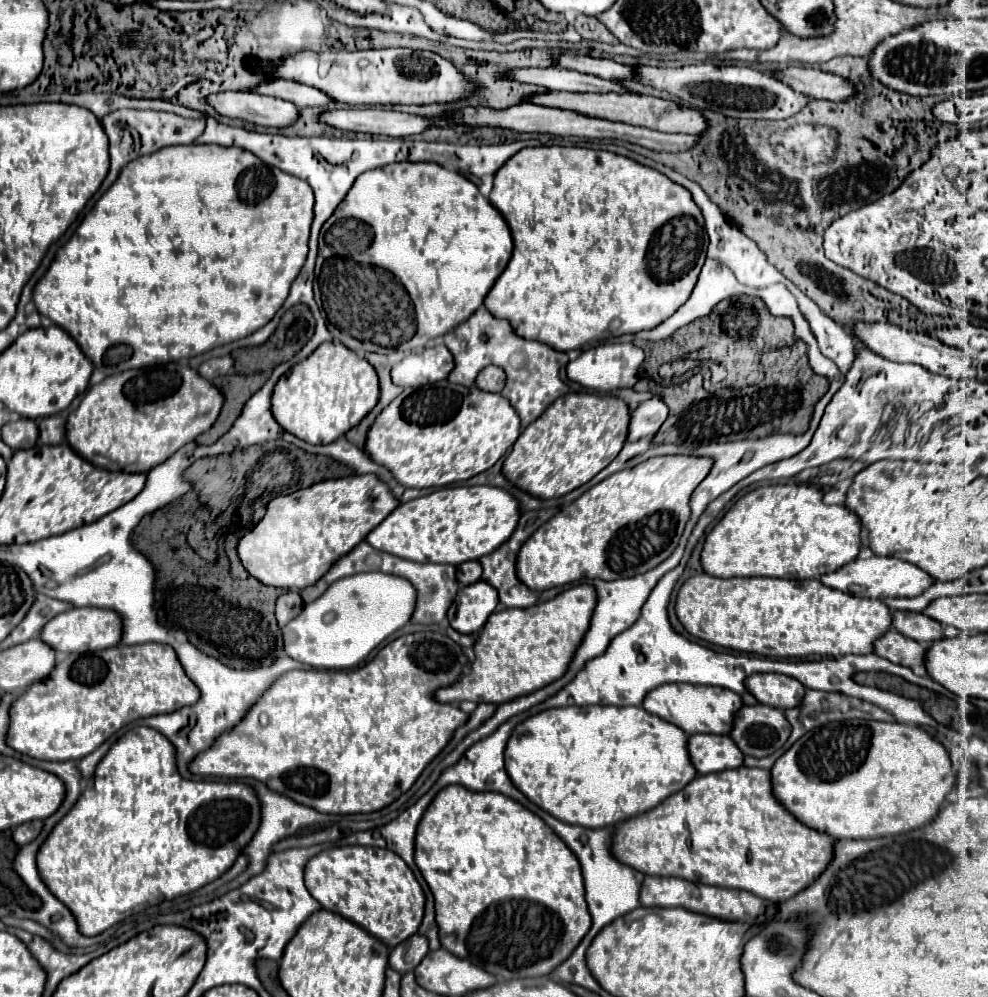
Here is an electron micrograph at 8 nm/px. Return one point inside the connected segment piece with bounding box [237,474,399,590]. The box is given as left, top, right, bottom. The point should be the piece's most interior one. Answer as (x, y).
(301, 535)

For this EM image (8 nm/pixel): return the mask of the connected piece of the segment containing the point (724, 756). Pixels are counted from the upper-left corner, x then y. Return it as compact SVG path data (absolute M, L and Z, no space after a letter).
M693 734L687 740L687 750L697 774L731 770L743 764L743 754L729 736Z

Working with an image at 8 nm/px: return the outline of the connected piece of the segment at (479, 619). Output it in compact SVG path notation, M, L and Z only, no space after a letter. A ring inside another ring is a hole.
M483 580L463 586L455 596L455 612L449 620L451 628L461 634L473 634L483 628L489 614L497 606L497 590Z

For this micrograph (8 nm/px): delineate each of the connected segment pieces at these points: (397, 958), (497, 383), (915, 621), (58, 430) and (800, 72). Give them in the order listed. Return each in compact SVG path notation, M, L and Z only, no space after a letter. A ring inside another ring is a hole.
M413 934L409 940L397 944L389 952L389 966L397 970L399 974L415 970L415 966L423 960L423 956L429 952L427 938L421 934Z
M487 366L479 372L475 384L477 384L477 388L481 388L485 392L501 392L505 386L505 380L507 380L507 376L499 366Z
M893 612L893 628L903 636L909 636L921 644L931 644L933 640L943 638L941 624L921 612Z
M49 416L39 422L39 436L43 444L63 444L65 442L65 420L59 416Z
M789 66L785 70L775 70L771 72L777 80L783 84L789 84L795 92L801 92L809 98L817 100L833 100L833 102L843 102L853 96L853 86L843 80L841 76L821 72L817 68L795 68Z

